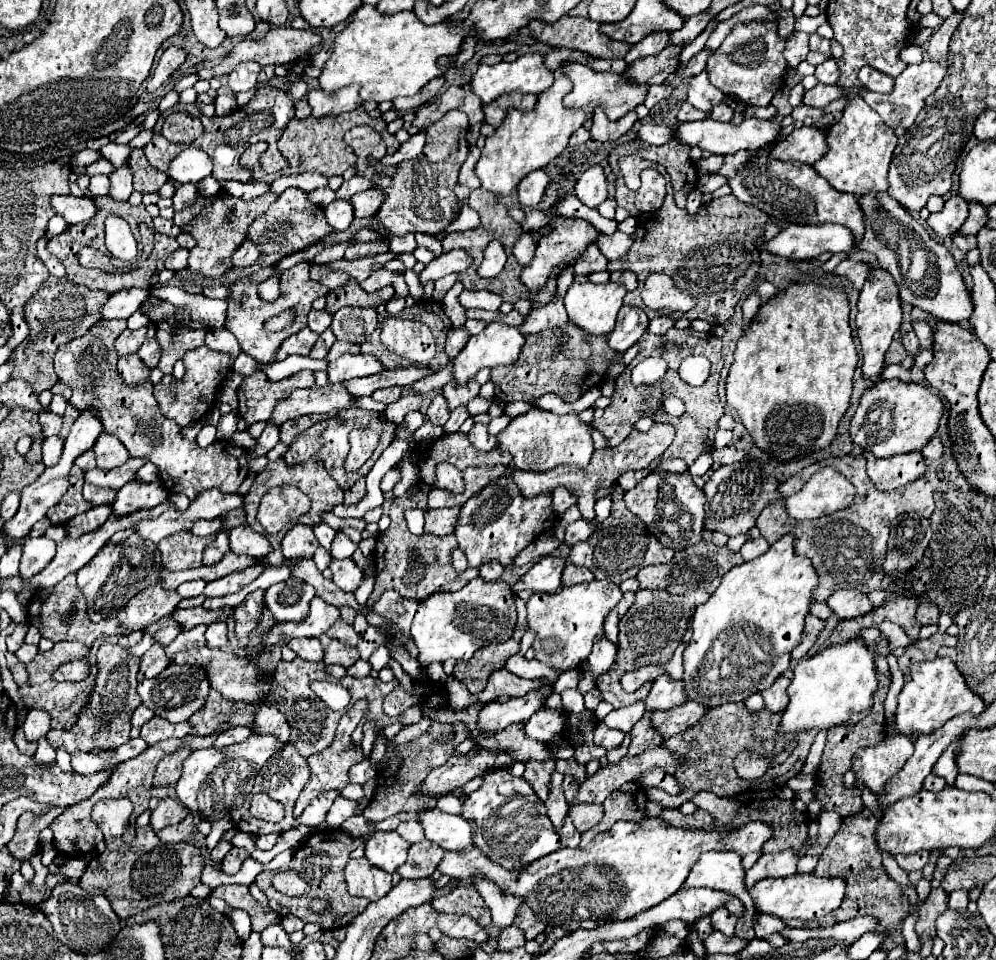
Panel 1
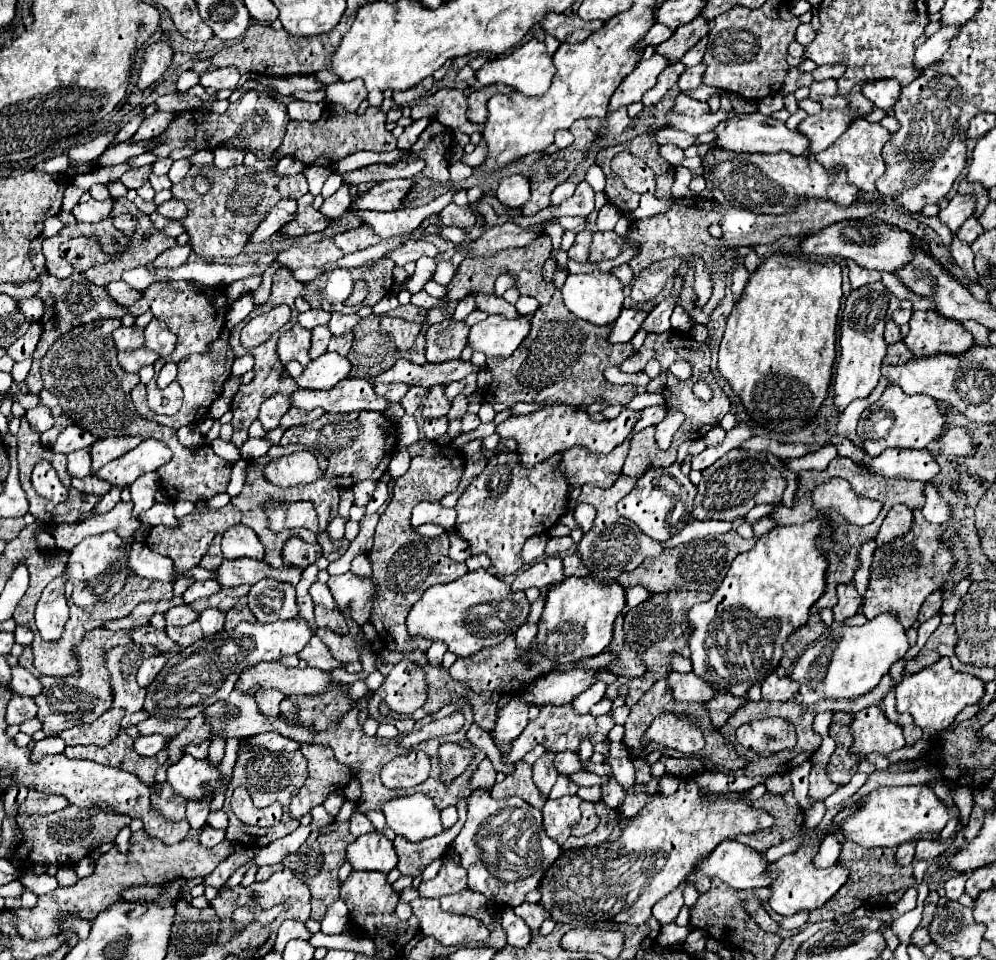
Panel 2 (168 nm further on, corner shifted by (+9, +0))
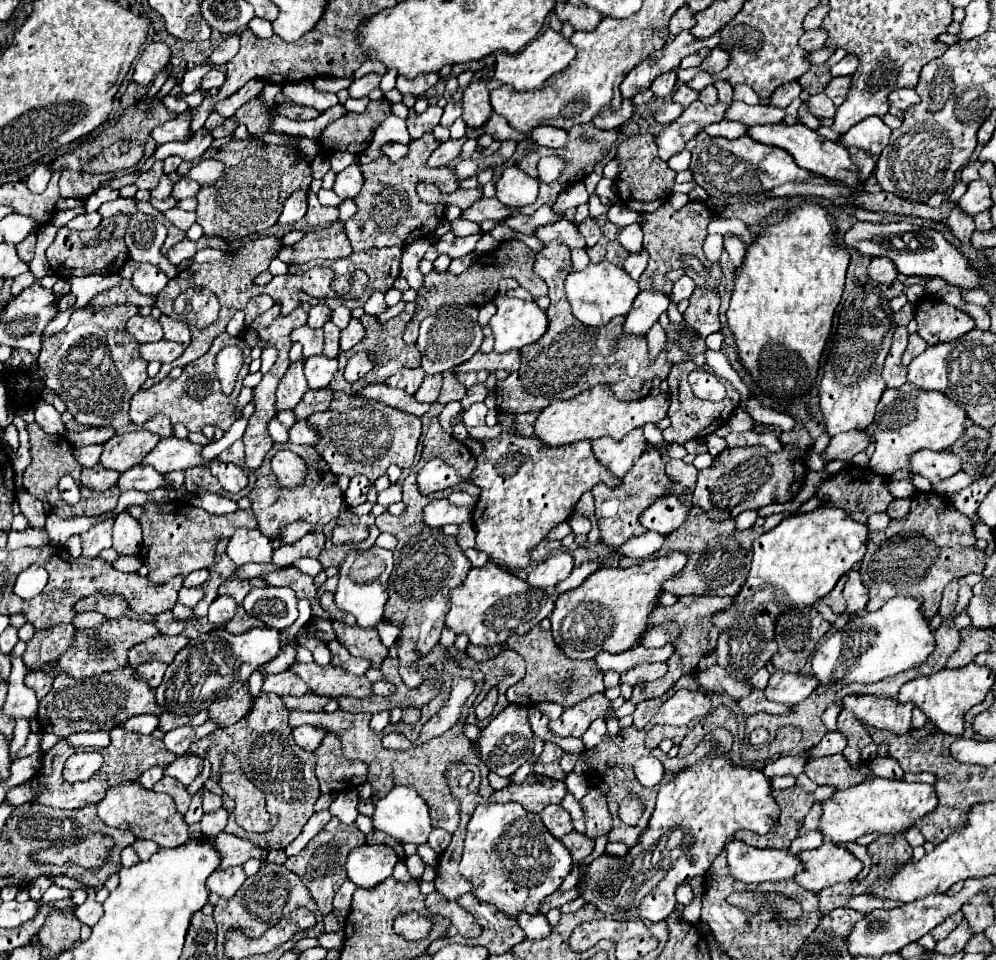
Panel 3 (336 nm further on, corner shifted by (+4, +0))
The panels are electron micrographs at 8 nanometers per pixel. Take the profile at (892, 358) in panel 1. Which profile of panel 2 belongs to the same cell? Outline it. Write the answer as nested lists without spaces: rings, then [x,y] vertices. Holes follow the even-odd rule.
[[[895,342],[895,344],[889,344],[887,346],[887,354],[883,358],[883,364],[905,364],[913,358],[913,354],[909,352],[909,348],[905,346],[905,342]]]

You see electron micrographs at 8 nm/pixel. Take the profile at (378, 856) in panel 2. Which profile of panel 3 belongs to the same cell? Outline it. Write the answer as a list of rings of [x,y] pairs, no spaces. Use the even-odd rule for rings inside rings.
[[[374,844],[374,846],[358,846],[348,854],[346,874],[348,880],[358,888],[370,890],[392,876],[392,870],[398,862],[396,852],[390,846]]]

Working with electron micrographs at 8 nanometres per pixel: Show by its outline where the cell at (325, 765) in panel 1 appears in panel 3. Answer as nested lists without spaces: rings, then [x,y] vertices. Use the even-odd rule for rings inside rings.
[[[330,732],[314,754],[318,758],[316,776],[320,780],[322,794],[346,790],[346,788],[336,788],[336,786],[358,788],[360,784],[366,782],[368,766],[364,762],[350,762],[348,758],[342,756],[342,744],[340,744],[338,734]]]

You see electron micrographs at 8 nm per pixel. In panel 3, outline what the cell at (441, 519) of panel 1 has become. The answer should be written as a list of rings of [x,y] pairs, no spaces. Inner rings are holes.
[[[446,498],[442,500],[432,500],[424,508],[424,522],[430,528],[442,528],[446,524],[462,524],[470,520],[472,506],[454,506]]]

